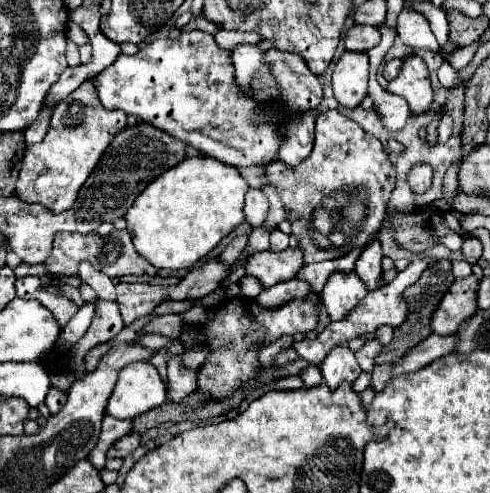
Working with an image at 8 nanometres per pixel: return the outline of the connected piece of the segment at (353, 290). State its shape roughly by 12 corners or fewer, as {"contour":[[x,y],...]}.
{"contour":[[355,272],[331,274],[321,292],[331,320],[367,296]]}

